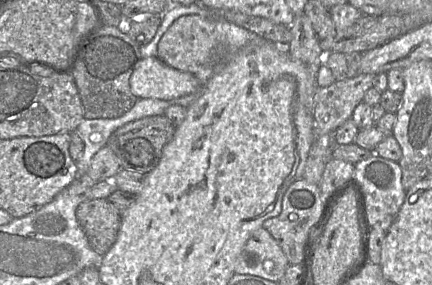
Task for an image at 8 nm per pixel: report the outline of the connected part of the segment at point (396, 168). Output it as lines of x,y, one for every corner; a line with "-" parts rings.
376,153
354,166
354,185
360,188
365,195
367,217
371,228
387,232
396,219
406,197
401,166
398,162
385,159

